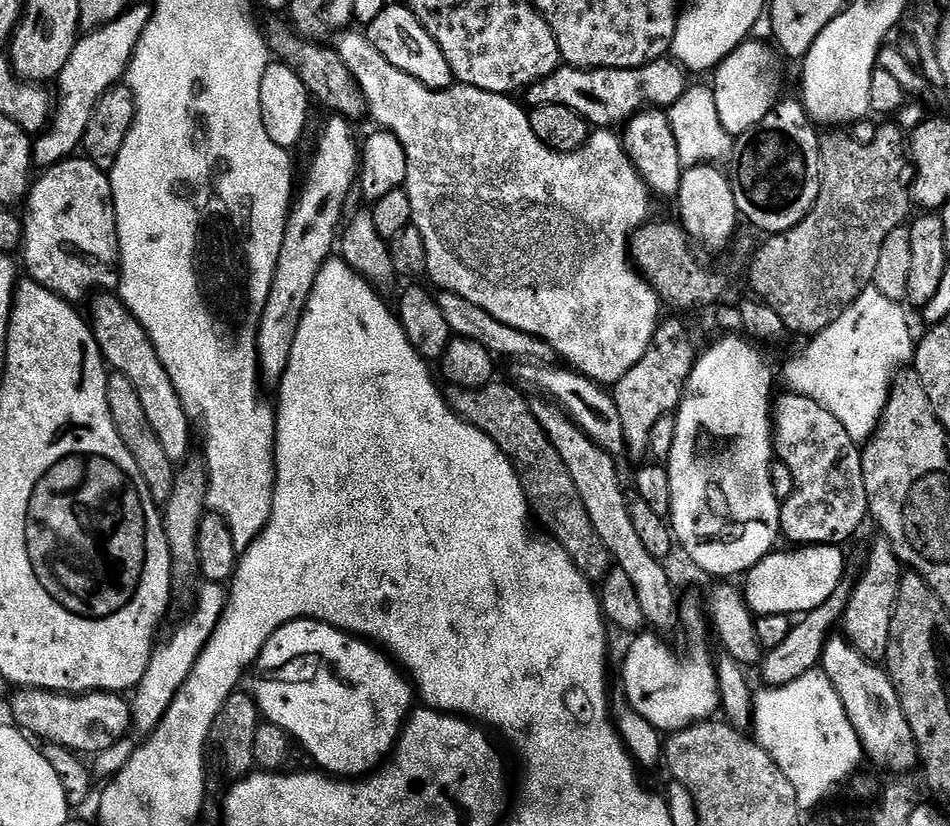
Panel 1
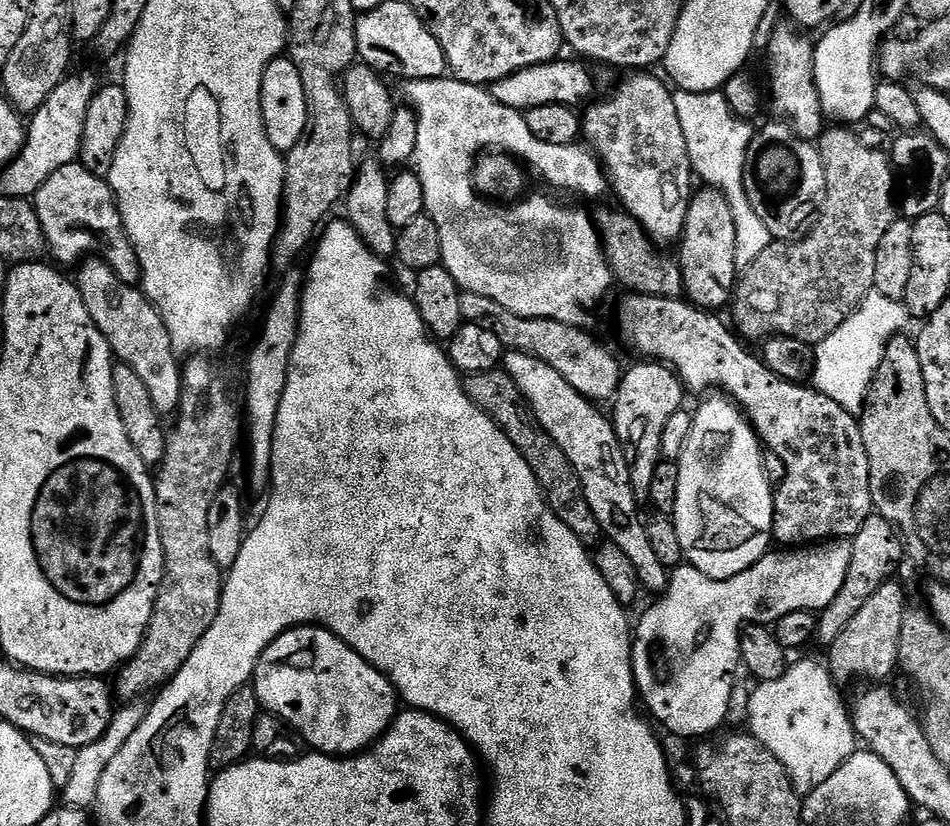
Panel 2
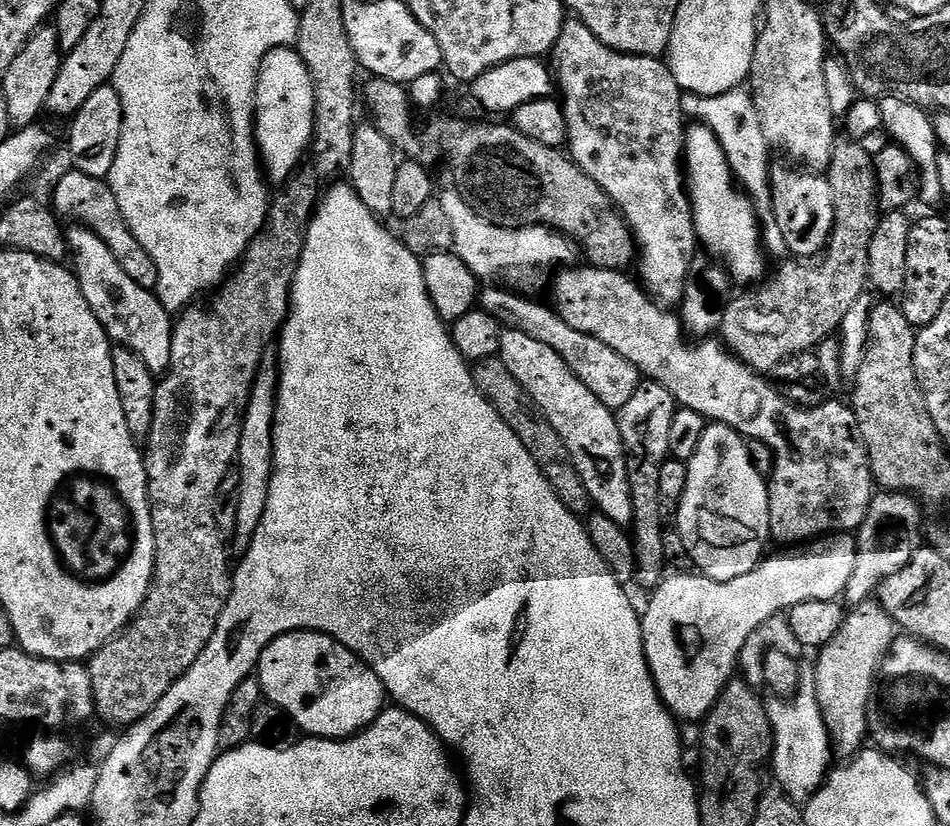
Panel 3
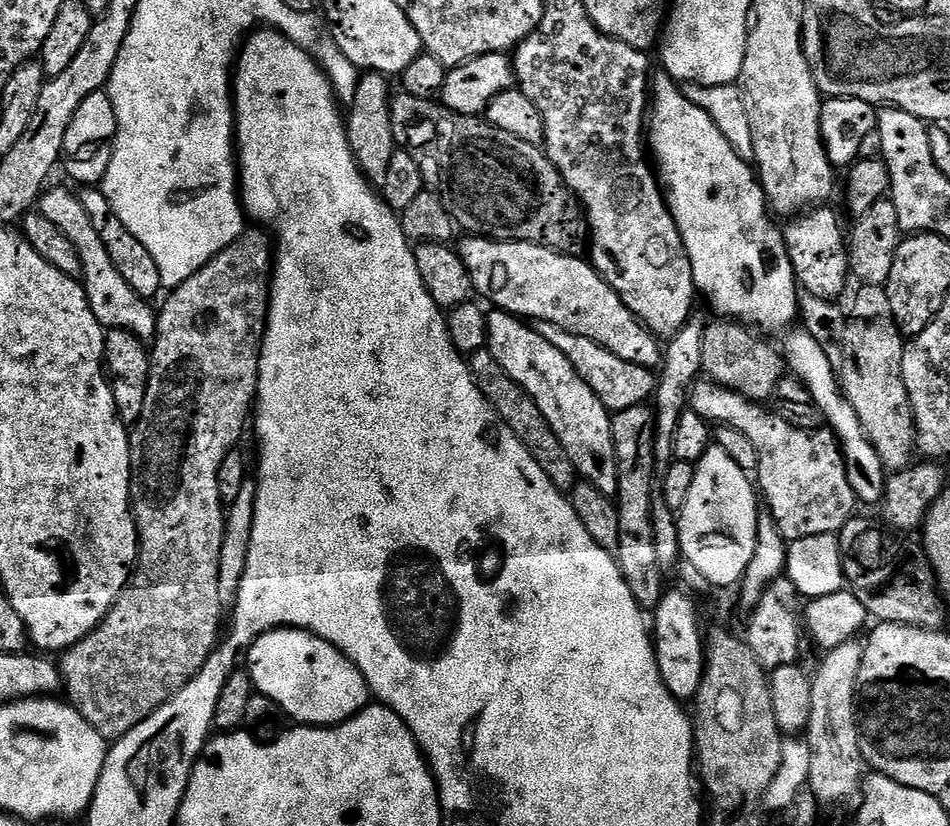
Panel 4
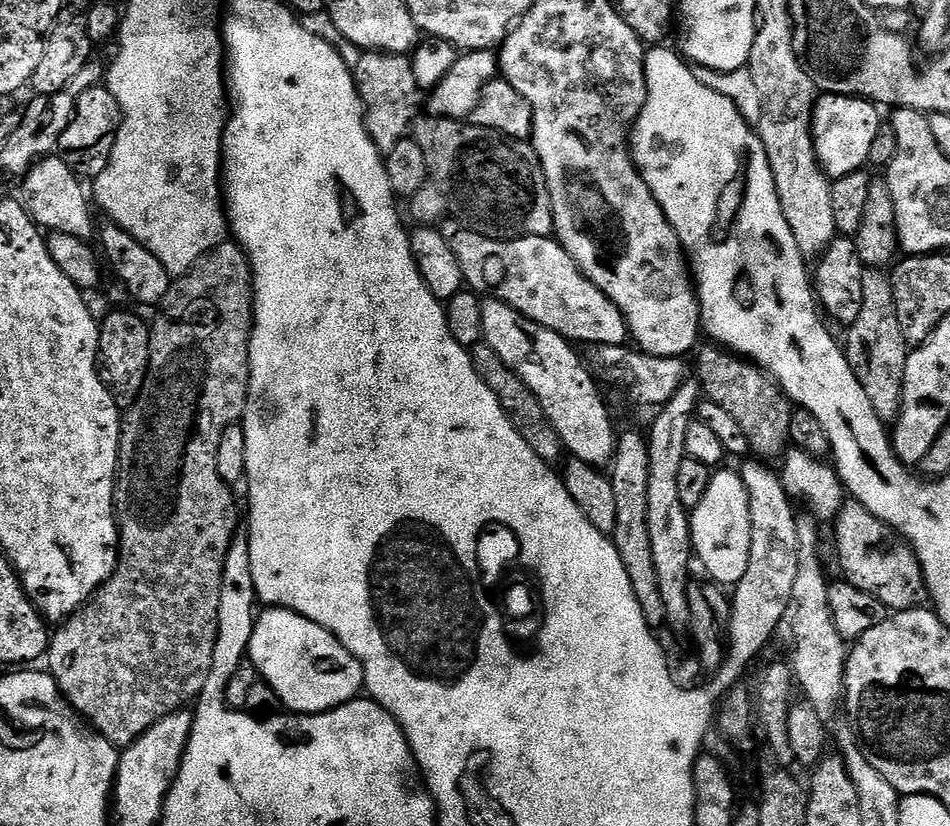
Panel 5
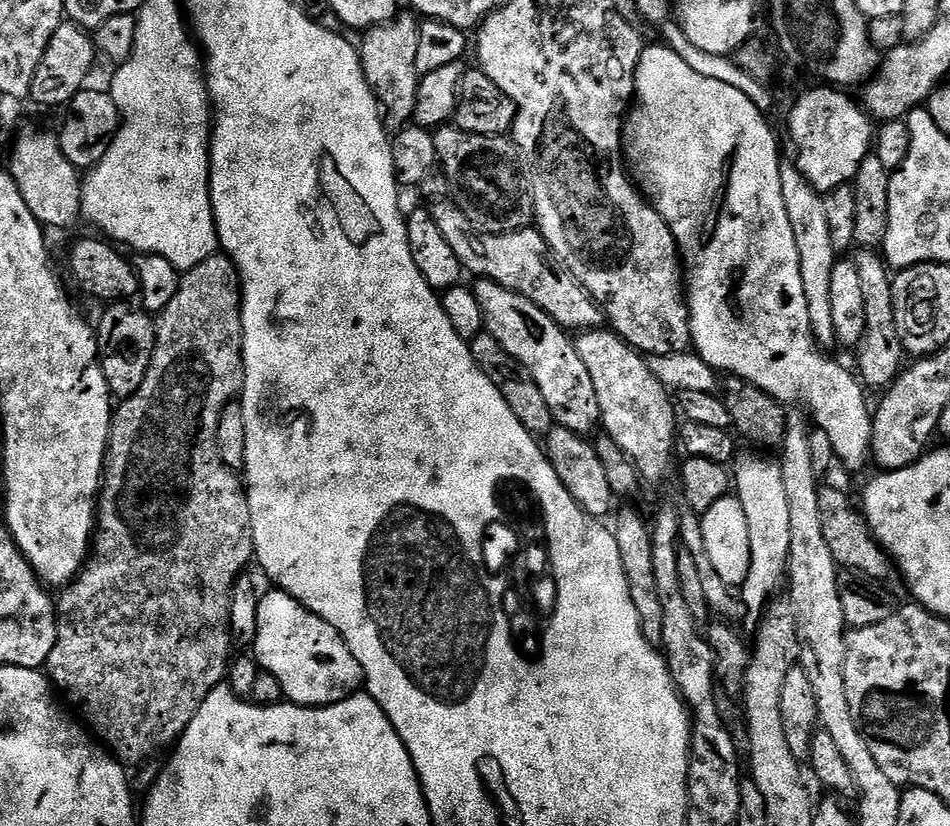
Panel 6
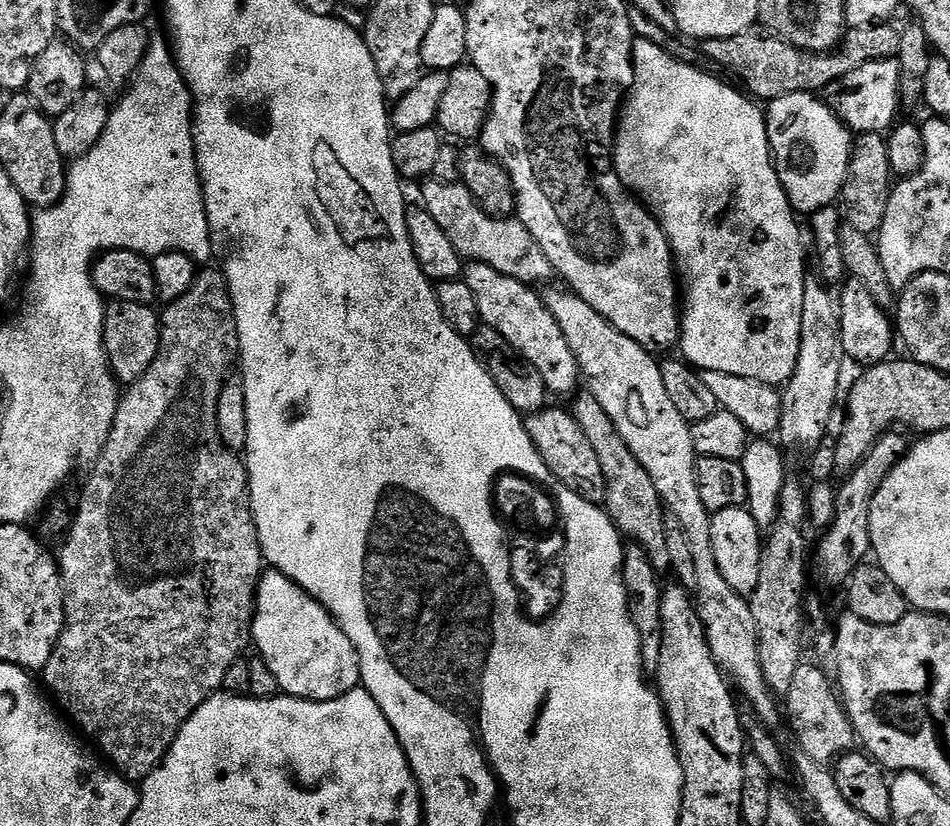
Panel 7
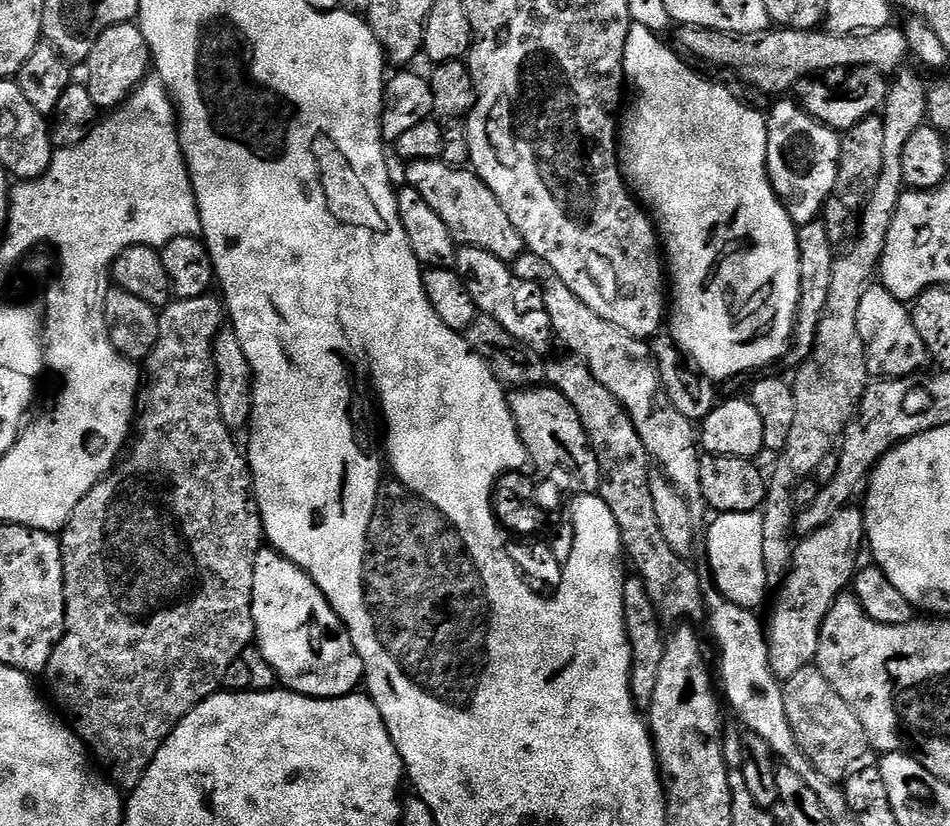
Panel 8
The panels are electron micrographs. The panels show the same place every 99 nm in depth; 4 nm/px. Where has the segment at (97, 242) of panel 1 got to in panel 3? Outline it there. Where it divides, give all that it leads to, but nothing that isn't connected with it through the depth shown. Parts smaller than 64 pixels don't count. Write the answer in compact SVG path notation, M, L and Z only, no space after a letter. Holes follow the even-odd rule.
M68 170L68 173L56 184L56 193L50 199L51 207L57 217L63 218L68 222L79 221L83 227L90 229L118 258L118 266L138 282L138 286L143 288L155 289L158 282L158 266L154 266L154 258L142 250L142 242L134 238L130 226L126 226L126 218L122 218L122 210L118 206L118 198L114 198L112 187L104 180L90 178L90 174L82 174L75 170ZM65 216L65 217L64 217ZM80 219L80 220L76 220Z

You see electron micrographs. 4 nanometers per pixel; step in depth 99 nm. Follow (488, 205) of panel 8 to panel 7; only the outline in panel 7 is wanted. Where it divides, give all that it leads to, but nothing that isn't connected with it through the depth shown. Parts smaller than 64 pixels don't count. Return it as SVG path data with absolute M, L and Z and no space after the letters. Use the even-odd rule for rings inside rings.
M428 178L419 185L419 188L419 203L428 211L430 218L434 218L434 222L438 222L438 226L442 226L442 230L446 230L446 238L450 238L450 242L454 242L454 250L458 250L465 261L486 262L486 266L494 266L494 270L498 270L498 274L518 278L523 284L529 286L539 285L539 280L553 279L554 273L550 258L546 258L546 254L542 254L542 246L538 246L538 242L534 242L534 234L530 234L530 230L526 230L526 226L519 218L501 218L486 214L486 210L482 210L482 206L472 197L470 190L463 182L451 184Z

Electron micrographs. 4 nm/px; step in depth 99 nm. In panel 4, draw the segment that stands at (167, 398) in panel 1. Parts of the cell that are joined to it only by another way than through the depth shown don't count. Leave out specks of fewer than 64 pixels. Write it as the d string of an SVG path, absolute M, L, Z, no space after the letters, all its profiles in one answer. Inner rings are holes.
M51 188L41 195L38 211L49 222L54 222L56 229L66 238L70 238L74 250L78 252L84 293L90 302L90 310L94 310L94 318L98 318L98 322L104 325L105 329L121 328L143 342L151 341L156 335L157 309L151 308L148 305L151 303L138 295L130 286L130 282L122 278L122 274L118 274L98 230L94 230L94 224L90 222L79 197L74 194L71 196L64 188Z

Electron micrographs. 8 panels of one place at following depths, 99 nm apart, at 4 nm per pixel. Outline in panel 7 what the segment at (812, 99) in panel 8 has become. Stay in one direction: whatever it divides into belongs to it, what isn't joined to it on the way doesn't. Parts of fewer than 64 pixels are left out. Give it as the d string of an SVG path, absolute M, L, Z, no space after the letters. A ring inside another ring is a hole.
M899 59L867 60L853 72L847 72L840 79L830 82L822 93L835 114L853 133L887 133L897 123L902 99L900 94Z

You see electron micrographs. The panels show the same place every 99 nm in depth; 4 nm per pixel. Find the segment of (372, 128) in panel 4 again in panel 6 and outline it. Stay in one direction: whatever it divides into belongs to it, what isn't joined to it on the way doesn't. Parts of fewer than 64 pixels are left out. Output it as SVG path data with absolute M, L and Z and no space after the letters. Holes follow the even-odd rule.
M400 12L387 23L367 29L361 35L364 37L358 40L360 65L364 77L383 109L384 127L392 134L399 132L412 120L412 111L416 105L416 95L420 85L415 68L420 36L419 25L413 13Z

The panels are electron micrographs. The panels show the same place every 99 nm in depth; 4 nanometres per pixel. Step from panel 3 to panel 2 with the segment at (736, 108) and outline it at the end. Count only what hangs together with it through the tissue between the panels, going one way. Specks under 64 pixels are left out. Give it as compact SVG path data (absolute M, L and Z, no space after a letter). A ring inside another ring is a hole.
M680 88L673 96L693 173L701 177L705 185L718 189L730 205L735 228L735 268L742 274L774 242L770 230L746 197L745 160L755 127L733 111L723 91L690 92Z

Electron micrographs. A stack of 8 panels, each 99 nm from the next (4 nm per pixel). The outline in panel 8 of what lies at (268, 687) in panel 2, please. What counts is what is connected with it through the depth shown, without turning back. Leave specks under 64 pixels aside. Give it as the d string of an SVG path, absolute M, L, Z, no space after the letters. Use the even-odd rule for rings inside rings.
M271 546L261 547L260 552L256 555L254 562L254 594L252 595L252 613L254 614L254 622L256 623L255 647L262 650L262 654L266 658L266 662L270 662L270 666L274 666L276 671L276 679L289 692L296 692L300 696L313 696L315 700L333 700L339 696L351 696L357 691L356 687L361 687L364 679L364 663L362 658L354 650L354 642L350 638L350 634L346 630L344 623L338 618L338 614L330 606L330 602L322 594L322 590L318 590L318 586L309 578L301 568L294 562L287 560L281 552L276 551Z

